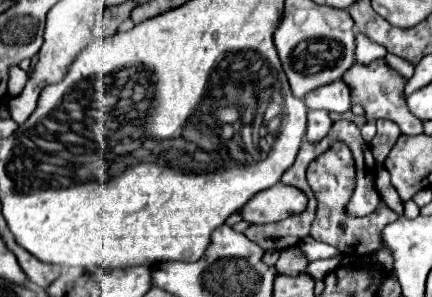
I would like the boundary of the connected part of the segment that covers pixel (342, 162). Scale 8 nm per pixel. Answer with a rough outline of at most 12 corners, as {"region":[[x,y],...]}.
{"region":[[338,142],[308,166],[318,210],[310,236],[370,256],[398,214],[348,216],[356,166]]}

